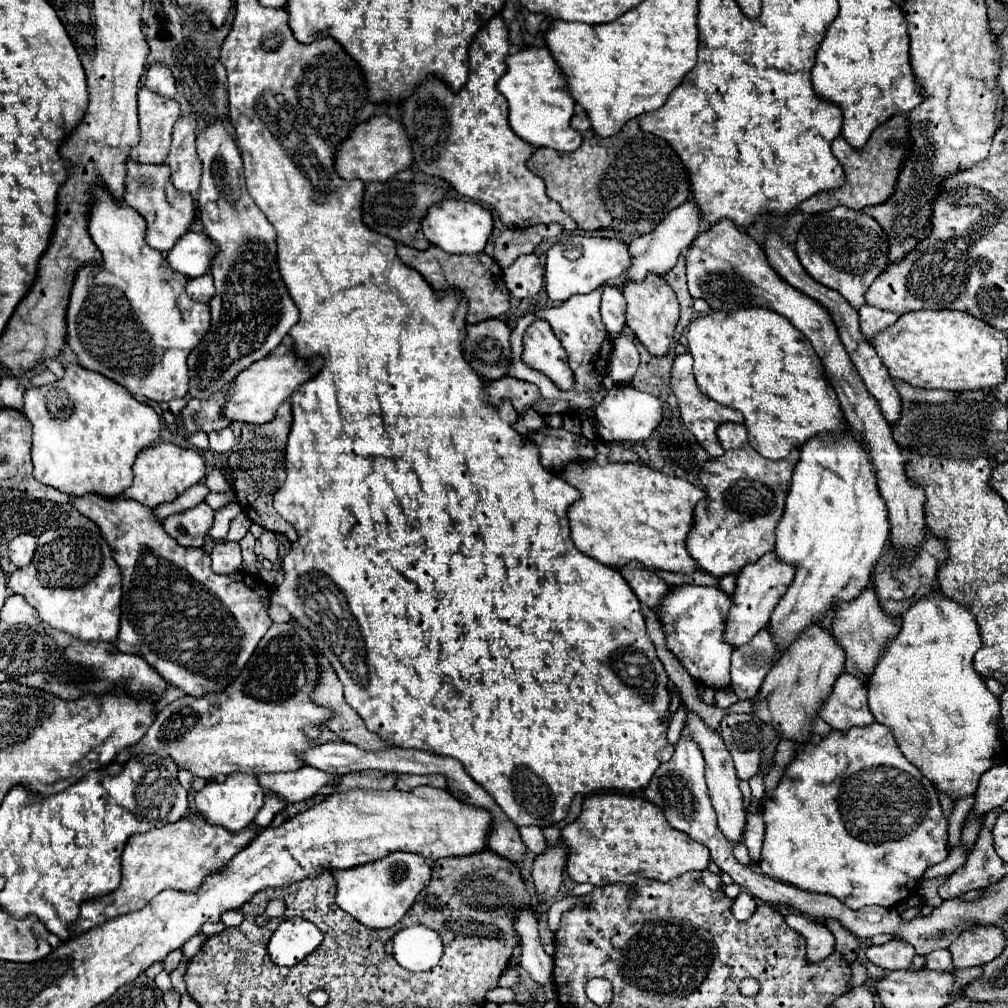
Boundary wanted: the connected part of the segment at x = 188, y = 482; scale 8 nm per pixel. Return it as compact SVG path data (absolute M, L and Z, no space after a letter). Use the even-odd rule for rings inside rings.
M158 442L158 444L152 444L150 448L142 450L136 456L134 484L124 492L124 496L154 510L156 506L160 506L164 502L174 502L186 488L194 486L204 476L206 476L206 466L204 466L204 458L200 456L200 452L184 450L174 444L166 444L166 442Z

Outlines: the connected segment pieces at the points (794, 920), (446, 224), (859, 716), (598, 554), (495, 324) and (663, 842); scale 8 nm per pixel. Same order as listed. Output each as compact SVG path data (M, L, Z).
M796 912L786 916L786 924L806 938L806 962L822 962L834 952L834 936L824 924Z
M442 200L436 202L426 218L420 222L422 232L426 234L426 240L434 246L440 246L442 250L450 254L476 254L482 252L490 234L492 234L492 214L484 206L470 202L470 200Z
M844 672L836 680L832 696L820 710L820 718L834 730L850 730L852 726L872 724L874 716L868 710L864 684L856 676Z
M596 460L570 462L558 476L580 492L580 500L568 508L572 540L580 552L608 566L636 560L650 570L680 574L696 570L696 562L686 550L686 536L692 528L692 510L704 498L700 488L636 462L608 462L604 466Z
M498 318L468 324L466 338L462 340L462 352L466 362L480 376L490 380L504 378L512 358L510 328Z
M588 796L584 800L582 814L562 830L562 842L568 848L568 876L574 882L588 882L592 886L606 886L614 882L634 884L638 878L668 882L684 872L702 872L710 862L706 846L674 830L666 822L662 810L640 796Z

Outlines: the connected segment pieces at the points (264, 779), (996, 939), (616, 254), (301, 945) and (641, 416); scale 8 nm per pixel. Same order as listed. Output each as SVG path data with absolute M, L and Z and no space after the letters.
M302 766L290 774L260 774L258 780L264 790L280 794L288 804L296 804L312 798L322 786L332 784L334 776L310 766Z
M974 926L952 942L954 968L984 966L1006 946L1006 936L996 926Z
M572 234L556 242L546 252L546 274L544 274L544 288L550 300L564 302L574 294L588 294L606 282L614 282L624 274L630 266L630 254L626 244L620 240L596 238L596 236L580 236Z
M300 918L284 920L268 942L268 956L278 966L294 966L322 944L322 932Z
M624 384L624 386L614 386L604 400L598 404L596 412L594 412L594 428L596 434L604 440L604 442L612 442L612 440L628 440L628 442L640 442L650 438L650 434L658 428L662 420L662 402L646 392L638 392L632 386Z

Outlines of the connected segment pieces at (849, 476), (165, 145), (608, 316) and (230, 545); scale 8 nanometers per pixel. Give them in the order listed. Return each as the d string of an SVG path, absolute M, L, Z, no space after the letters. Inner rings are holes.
M850 432L842 434L842 438L840 436L826 438L826 434L824 434L820 438L812 438L810 442L806 442L802 446L802 456L800 456L800 462L796 464L796 470L794 470L794 476L792 476L792 486L790 486L790 492L788 492L788 498L786 498L784 516L780 518L778 528L776 528L776 548L774 548L774 552L776 552L780 562L786 562L786 564L796 568L796 574L794 574L792 584L788 586L788 592L780 598L780 602L776 604L776 608L772 612L772 618L770 618L770 632L774 634L774 642L778 644L778 652L784 652L792 644L792 640L796 640L798 634L802 634L802 630L806 630L810 624L820 622L820 618L828 610L834 610L834 602L850 602L850 598L858 598L858 594L866 586L870 586L870 566L874 566L874 562L878 562L878 554L882 554L882 546L886 546L888 532L890 532L890 524L888 524L886 504L884 504L884 500L878 494L876 474L874 474L872 462L868 458L868 452L864 450L864 446L858 440L854 440L854 436Z
M148 88L138 92L140 142L132 146L130 156L142 164L162 164L168 156L172 126L178 120L180 106L174 98L154 94Z
M614 286L604 288L600 314L602 314L608 336L618 338L618 334L622 332L622 328L626 324L626 300L618 288L614 288Z
M218 542L210 556L212 570L218 574L232 574L242 568L242 554L238 542Z

